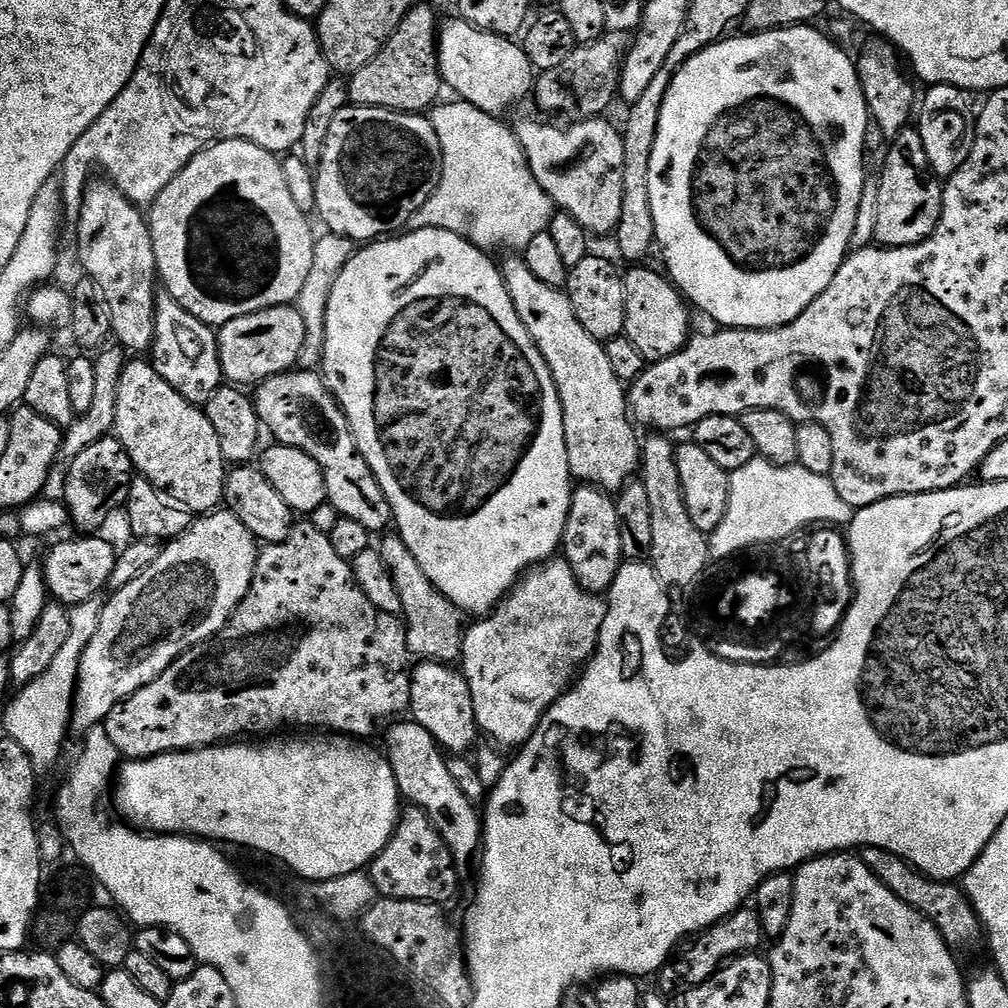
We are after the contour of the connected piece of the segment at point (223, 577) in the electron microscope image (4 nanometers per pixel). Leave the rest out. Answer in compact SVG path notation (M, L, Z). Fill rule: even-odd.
M215 510L207 515L201 515L193 523L189 532L182 534L177 540L167 541L160 549L158 562L154 562L154 566L147 568L142 574L142 578L134 578L134 582L130 582L130 586L122 586L122 590L112 592L109 595L108 604L106 600L106 603L101 607L98 630L94 630L94 638L90 638L90 642L80 659L80 670L76 675L76 694L72 697L71 727L75 731L77 728L80 734L87 734L93 728L103 725L104 719L108 717L110 710L114 710L114 706L118 706L118 702L122 702L128 696L133 696L135 692L142 690L142 686L154 682L154 678L158 678L161 672L165 672L182 653L188 652L194 646L198 646L220 633L234 614L234 610L242 602L242 598L246 598L246 594L250 590L250 582L254 578L254 570L256 569L257 555L258 541L256 537L250 534L250 530L246 530L246 526L242 526L242 522L233 512L227 510Z

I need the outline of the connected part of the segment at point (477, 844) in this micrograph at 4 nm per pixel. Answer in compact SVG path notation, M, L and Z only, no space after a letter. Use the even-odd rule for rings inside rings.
M396 722L389 727L393 728L388 732L386 755L396 775L396 785L400 787L401 797L411 807L420 808L428 815L430 822L434 822L434 830L438 830L438 834L442 834L442 842L446 842L446 846L452 851L452 858L457 865L464 866L471 860L473 863L482 848L482 816L477 805L472 804L466 798L466 794L462 794L462 790L458 790L458 782L454 782L454 777L450 775L445 753L432 735L418 723L400 723L404 722Z

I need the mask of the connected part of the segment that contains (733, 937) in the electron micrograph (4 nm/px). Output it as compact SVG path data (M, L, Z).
M742 906L737 912L731 912L726 919L712 924L695 938L682 940L676 945L672 955L668 957L667 964L658 973L659 991L665 997L671 998L678 992L698 986L709 980L729 960L755 953L759 949L756 947L762 942L765 943L765 940L760 915L756 913L755 907Z

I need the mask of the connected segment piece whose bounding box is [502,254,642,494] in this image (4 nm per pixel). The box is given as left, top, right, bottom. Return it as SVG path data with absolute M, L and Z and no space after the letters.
M519 255L509 256L502 264L504 281L522 326L526 326L542 358L546 358L546 366L550 366L562 406L566 458L573 477L609 494L619 493L637 475L642 443L630 419L626 385L610 367L607 347L586 334L586 326L578 322L567 291L538 282Z

